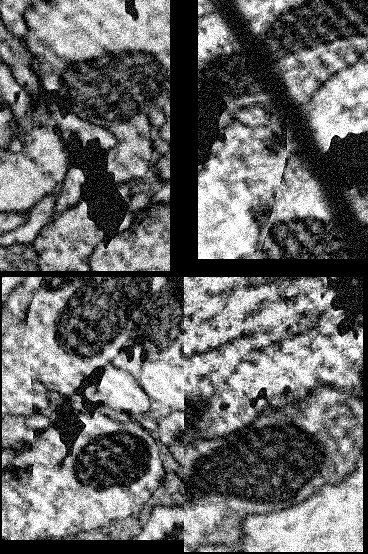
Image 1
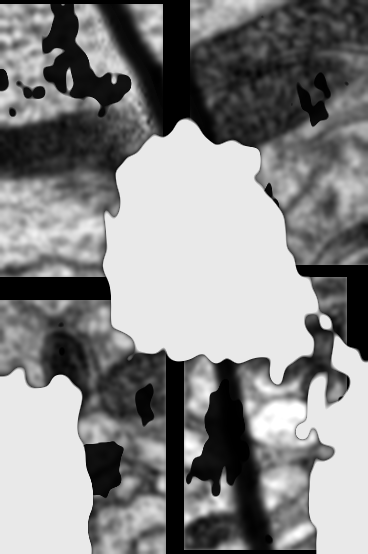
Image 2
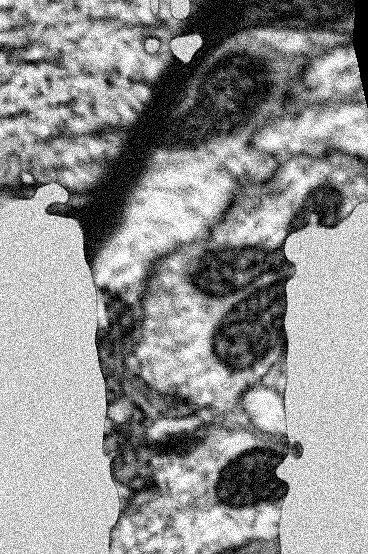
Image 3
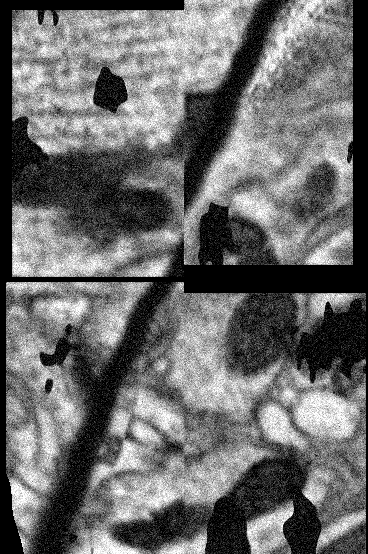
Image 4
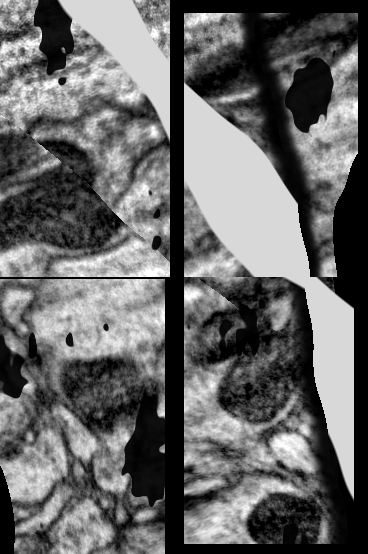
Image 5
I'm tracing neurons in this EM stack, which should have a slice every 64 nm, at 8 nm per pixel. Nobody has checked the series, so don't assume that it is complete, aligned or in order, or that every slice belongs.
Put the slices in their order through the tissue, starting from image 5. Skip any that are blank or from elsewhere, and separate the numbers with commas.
5, 1, 3, 4, 2

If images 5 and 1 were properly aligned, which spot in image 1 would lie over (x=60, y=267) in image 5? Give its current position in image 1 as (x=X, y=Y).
(x=247, y=525)

